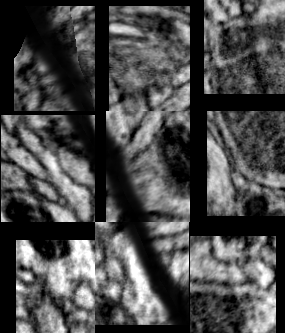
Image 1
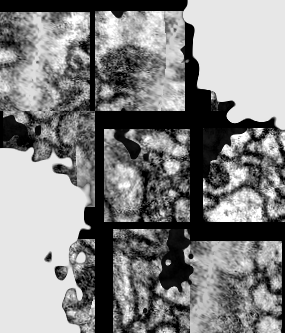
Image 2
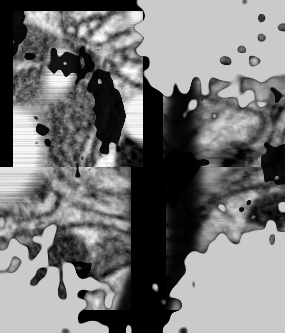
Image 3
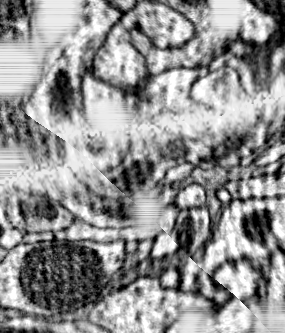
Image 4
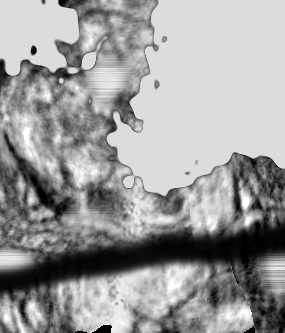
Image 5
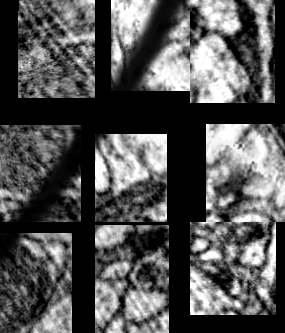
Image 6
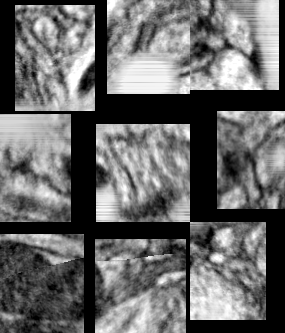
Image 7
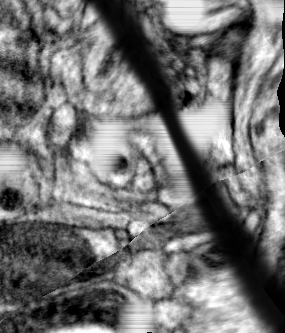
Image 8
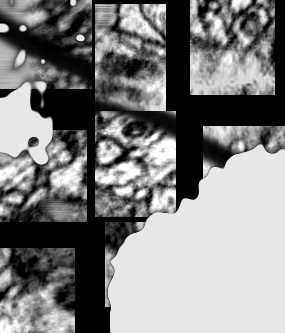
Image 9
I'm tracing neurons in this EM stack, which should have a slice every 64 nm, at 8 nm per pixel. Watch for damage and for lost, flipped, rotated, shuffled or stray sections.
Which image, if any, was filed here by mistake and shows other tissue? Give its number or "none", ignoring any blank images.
2

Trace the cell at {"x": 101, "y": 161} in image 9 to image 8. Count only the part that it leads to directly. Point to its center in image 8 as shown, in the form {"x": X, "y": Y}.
{"x": 144, "y": 178}

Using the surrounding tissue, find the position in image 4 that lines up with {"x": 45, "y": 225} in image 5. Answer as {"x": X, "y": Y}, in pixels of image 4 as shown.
{"x": 227, "y": 172}

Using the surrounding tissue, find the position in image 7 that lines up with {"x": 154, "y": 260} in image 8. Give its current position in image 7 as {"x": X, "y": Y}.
{"x": 142, "y": 303}

